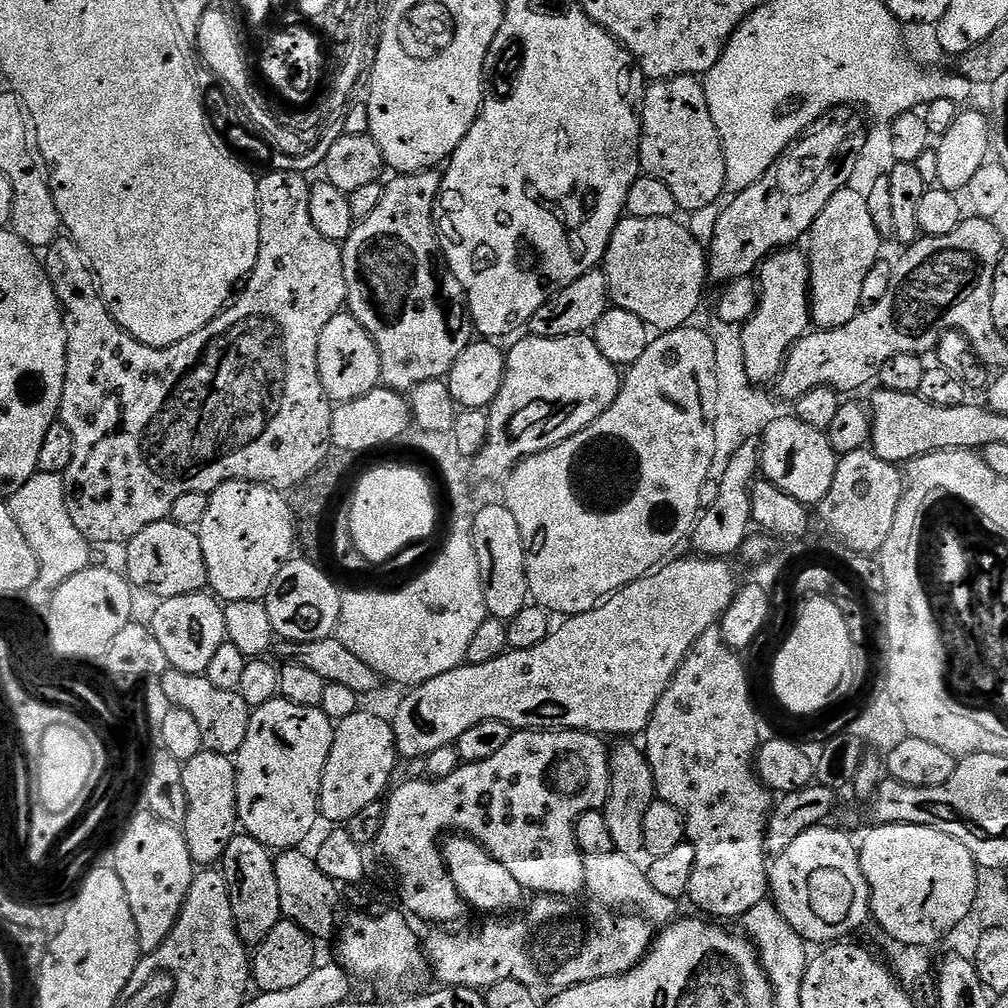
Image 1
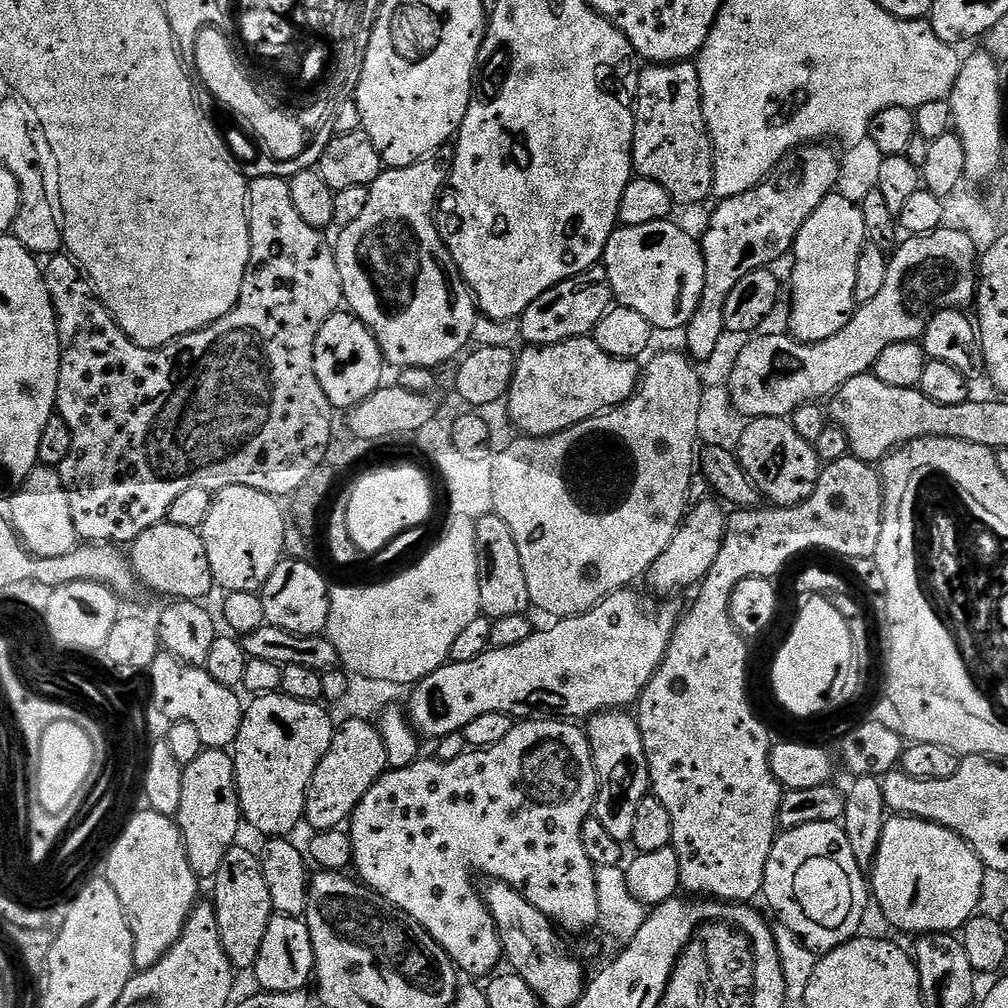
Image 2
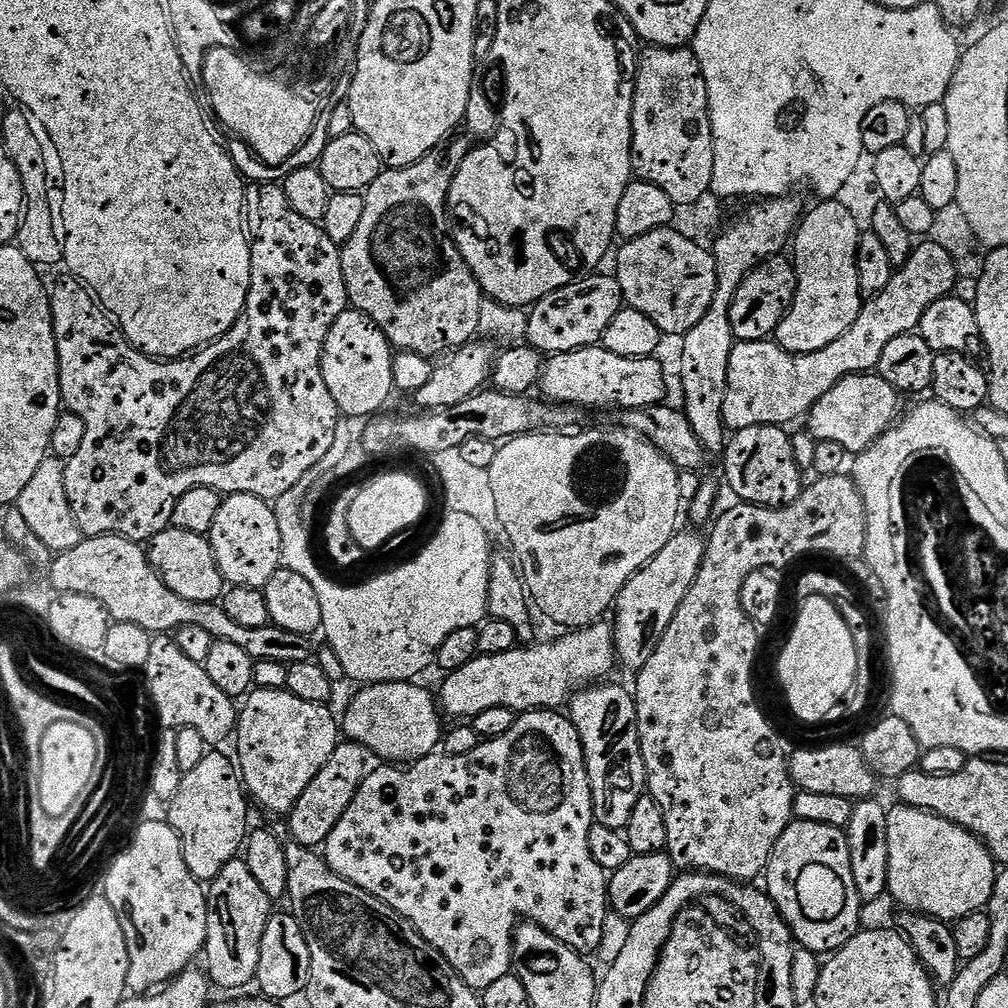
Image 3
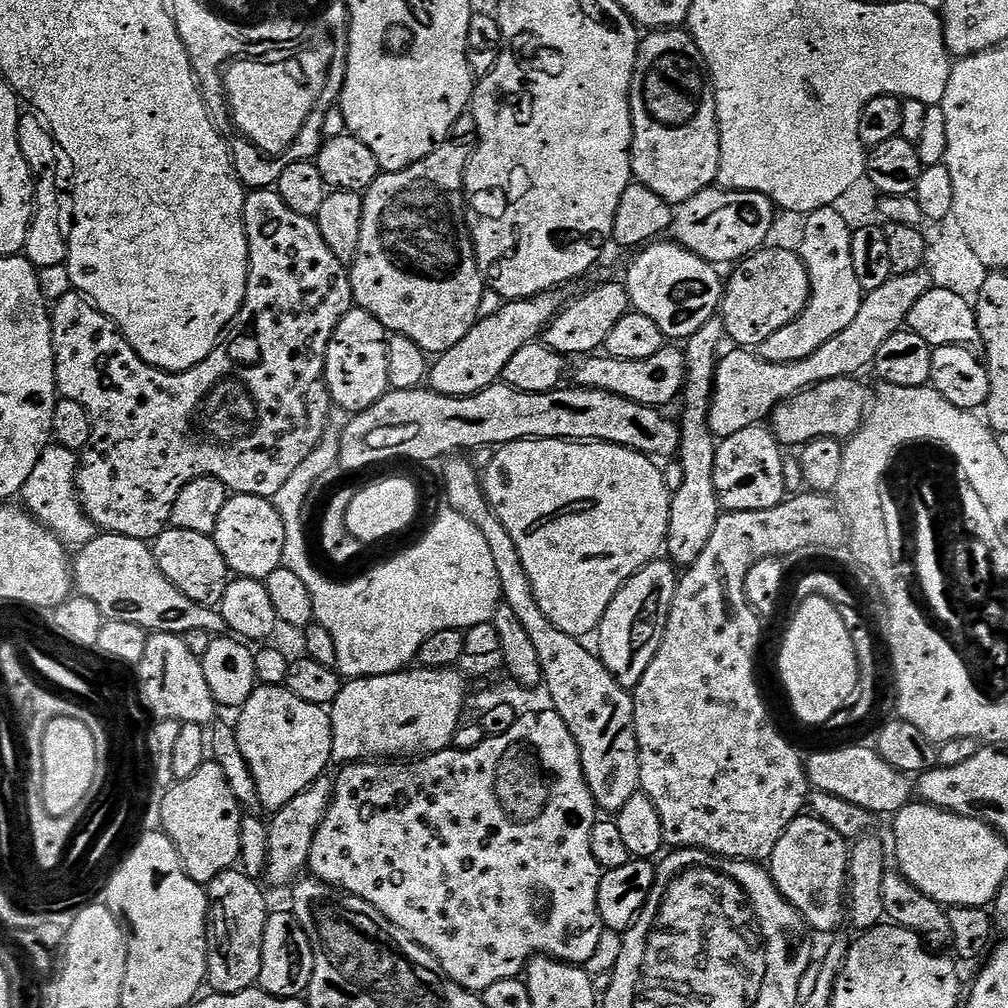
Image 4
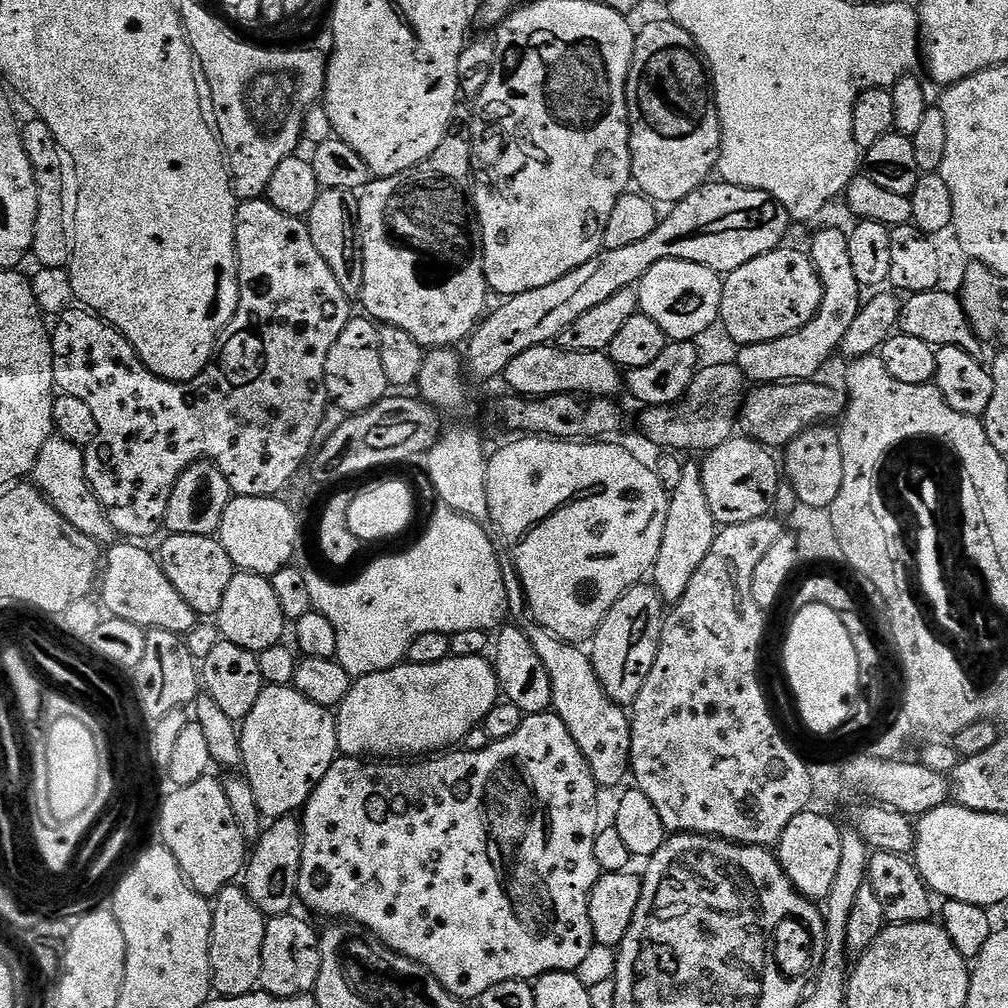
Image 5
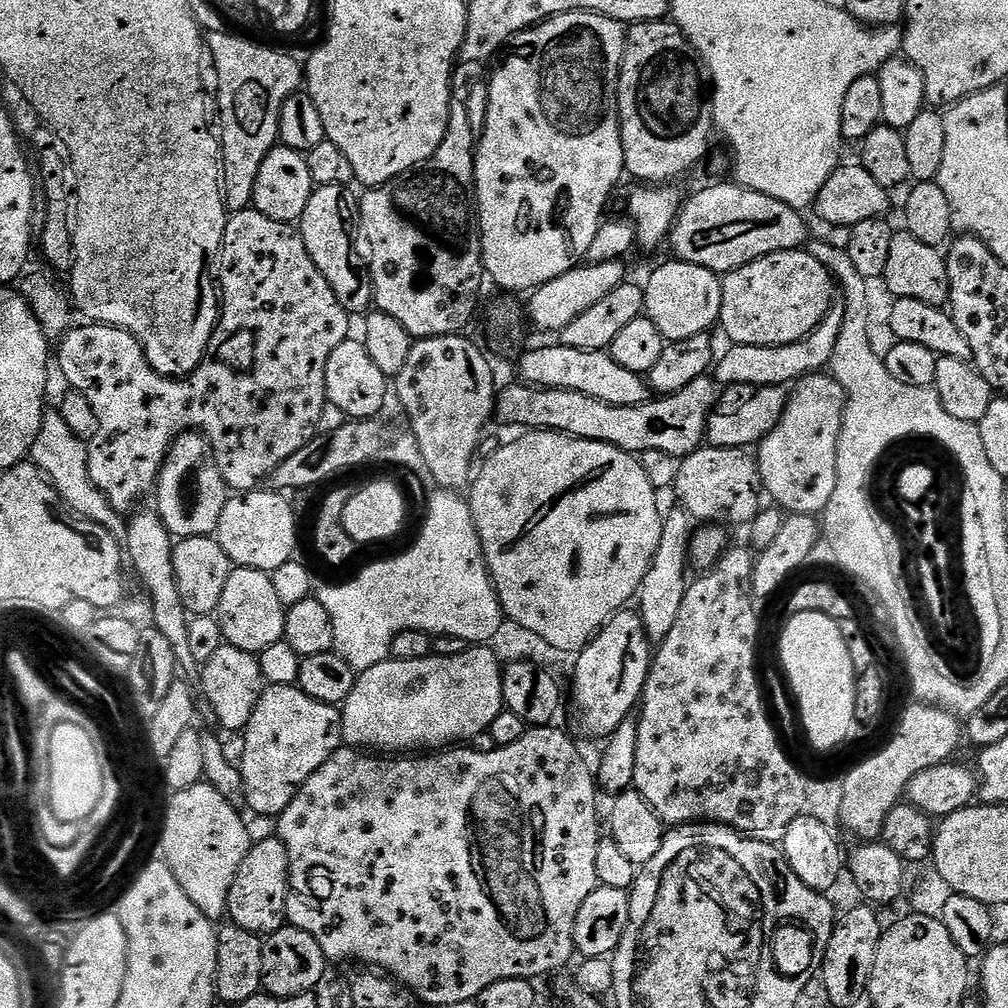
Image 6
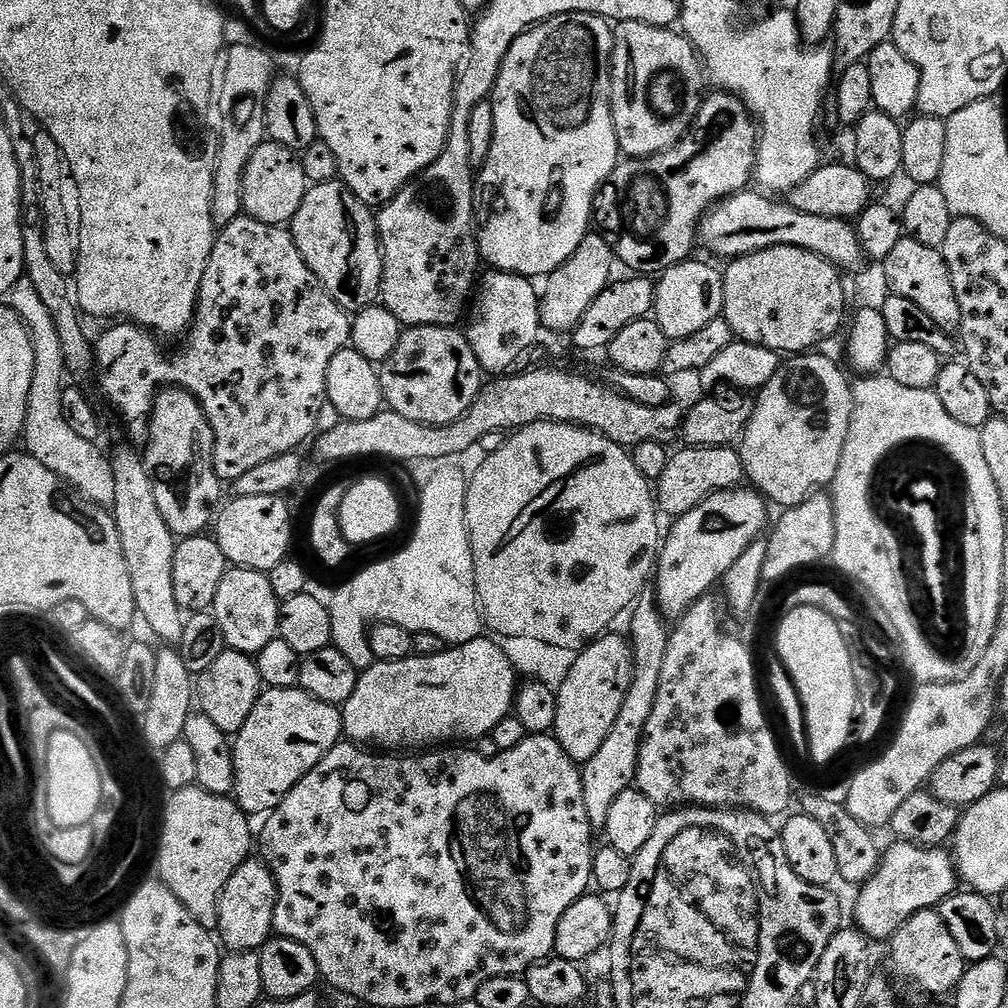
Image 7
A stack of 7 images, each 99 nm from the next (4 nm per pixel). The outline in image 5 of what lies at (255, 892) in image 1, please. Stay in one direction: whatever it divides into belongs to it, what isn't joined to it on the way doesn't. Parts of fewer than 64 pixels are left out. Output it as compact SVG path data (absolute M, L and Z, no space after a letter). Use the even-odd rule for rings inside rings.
M240 886L223 888L214 897L212 904L212 933L210 934L210 970L212 971L212 991L217 997L244 996L257 991L262 974L262 942L266 938L268 920L254 902L250 902L247 892Z

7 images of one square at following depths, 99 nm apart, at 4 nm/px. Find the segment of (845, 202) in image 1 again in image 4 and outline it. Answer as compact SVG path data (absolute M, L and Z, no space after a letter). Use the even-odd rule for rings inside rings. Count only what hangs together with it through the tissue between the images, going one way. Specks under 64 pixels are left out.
M831 207L807 213L805 220L808 221L804 224L798 251L812 283L812 297L794 322L782 326L778 334L770 334L770 338L760 344L758 355L771 364L802 362L802 358L810 358L814 350L822 350L834 334L842 334L842 330L858 318L858 310L866 295L864 287L858 282L858 274L854 274L853 231L845 219Z

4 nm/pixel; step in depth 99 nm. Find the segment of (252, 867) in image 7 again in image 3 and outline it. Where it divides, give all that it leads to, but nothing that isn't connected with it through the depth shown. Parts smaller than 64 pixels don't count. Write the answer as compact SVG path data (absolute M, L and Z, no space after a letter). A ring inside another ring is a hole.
M341 742L330 754L330 762L314 774L314 782L302 790L302 798L294 802L291 812L287 813L288 832L293 841L311 849L319 849L326 842L330 830L338 826L338 818L346 814L346 806L354 800L354 794L358 792L358 786L362 786L366 773L369 771L369 753L364 745L351 742Z

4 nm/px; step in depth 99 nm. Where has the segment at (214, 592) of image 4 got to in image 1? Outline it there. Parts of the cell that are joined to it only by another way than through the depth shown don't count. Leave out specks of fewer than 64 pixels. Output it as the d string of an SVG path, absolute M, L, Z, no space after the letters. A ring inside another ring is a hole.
M172 519L159 520L146 530L138 530L126 545L128 572L126 579L133 589L149 592L160 600L194 594L208 588L206 558L202 558L202 542L193 529L176 524Z

